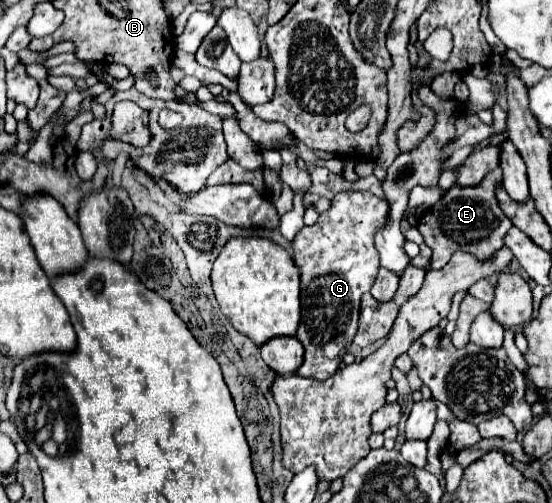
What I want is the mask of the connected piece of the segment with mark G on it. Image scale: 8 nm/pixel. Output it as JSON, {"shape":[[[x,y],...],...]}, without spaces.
{"shape":[[[342,191],[314,225],[304,227],[294,237],[292,251],[302,271],[302,319],[296,337],[304,345],[304,361],[296,375],[328,379],[336,373],[358,329],[360,297],[370,291],[378,275],[380,261],[374,249],[374,233],[386,215],[384,199],[362,191]]]}

